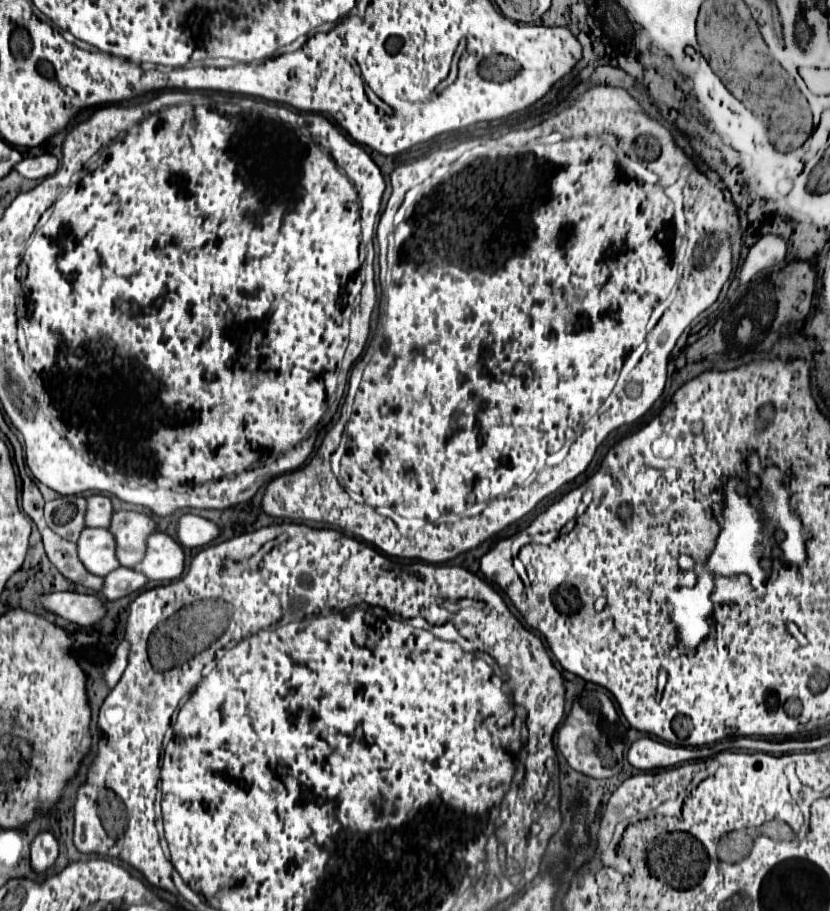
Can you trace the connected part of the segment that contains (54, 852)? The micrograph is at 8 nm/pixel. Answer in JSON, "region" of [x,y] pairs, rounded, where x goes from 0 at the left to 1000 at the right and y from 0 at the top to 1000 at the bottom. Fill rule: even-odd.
{"region":[[[51,912],[41,919],[39,928],[36,928],[36,945],[39,945],[39,952],[51,958],[55,956],[58,952],[65,950],[70,941],[70,925],[65,921],[65,917],[60,912]]]}

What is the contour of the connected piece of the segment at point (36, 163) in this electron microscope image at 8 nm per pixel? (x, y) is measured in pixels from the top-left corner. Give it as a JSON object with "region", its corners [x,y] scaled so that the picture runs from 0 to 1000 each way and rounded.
{"region":[[[53,168],[48,172],[27,175],[17,186],[31,196],[53,196],[53,194],[60,194],[60,192],[67,190],[70,175],[60,168]]]}

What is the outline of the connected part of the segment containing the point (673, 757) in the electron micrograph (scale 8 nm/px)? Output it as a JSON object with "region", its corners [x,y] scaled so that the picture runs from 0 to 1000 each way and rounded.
{"region":[[[773,809],[766,811],[754,831],[761,842],[783,846],[793,842],[812,842],[814,838],[822,835],[834,835],[834,833],[846,833],[860,829],[865,822],[863,820],[846,820],[846,822],[827,822],[827,820],[814,820],[786,809]]]}

